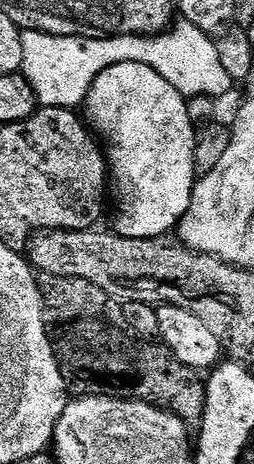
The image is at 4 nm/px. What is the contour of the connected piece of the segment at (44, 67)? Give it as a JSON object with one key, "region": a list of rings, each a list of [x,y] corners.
{"region":[[[184,18],[158,36],[52,36],[46,32],[22,31],[21,72],[31,82],[38,101],[46,108],[80,109],[95,78],[116,64],[135,62],[155,70],[182,96],[221,96],[234,87],[220,61],[216,41]]]}

